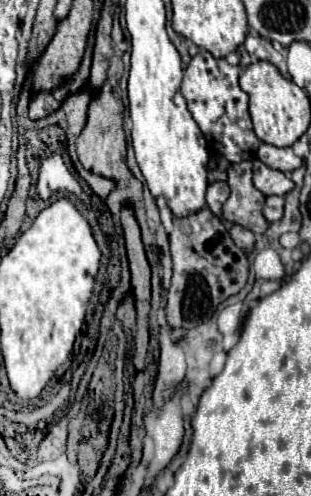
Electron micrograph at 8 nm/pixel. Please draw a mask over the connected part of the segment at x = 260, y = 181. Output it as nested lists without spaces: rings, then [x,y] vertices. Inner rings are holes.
[[[254,159],[254,187],[264,195],[286,195],[290,189],[294,189],[292,179],[276,169],[266,167],[260,159]]]

